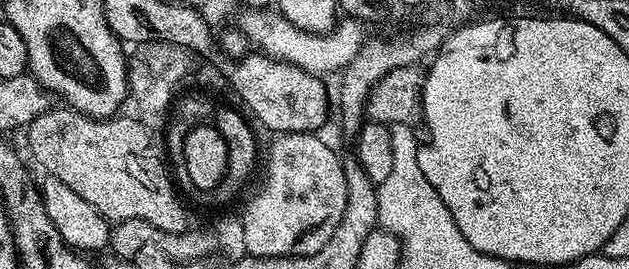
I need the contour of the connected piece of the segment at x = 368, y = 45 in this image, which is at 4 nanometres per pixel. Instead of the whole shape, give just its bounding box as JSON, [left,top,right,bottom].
[338,27,446,137]

